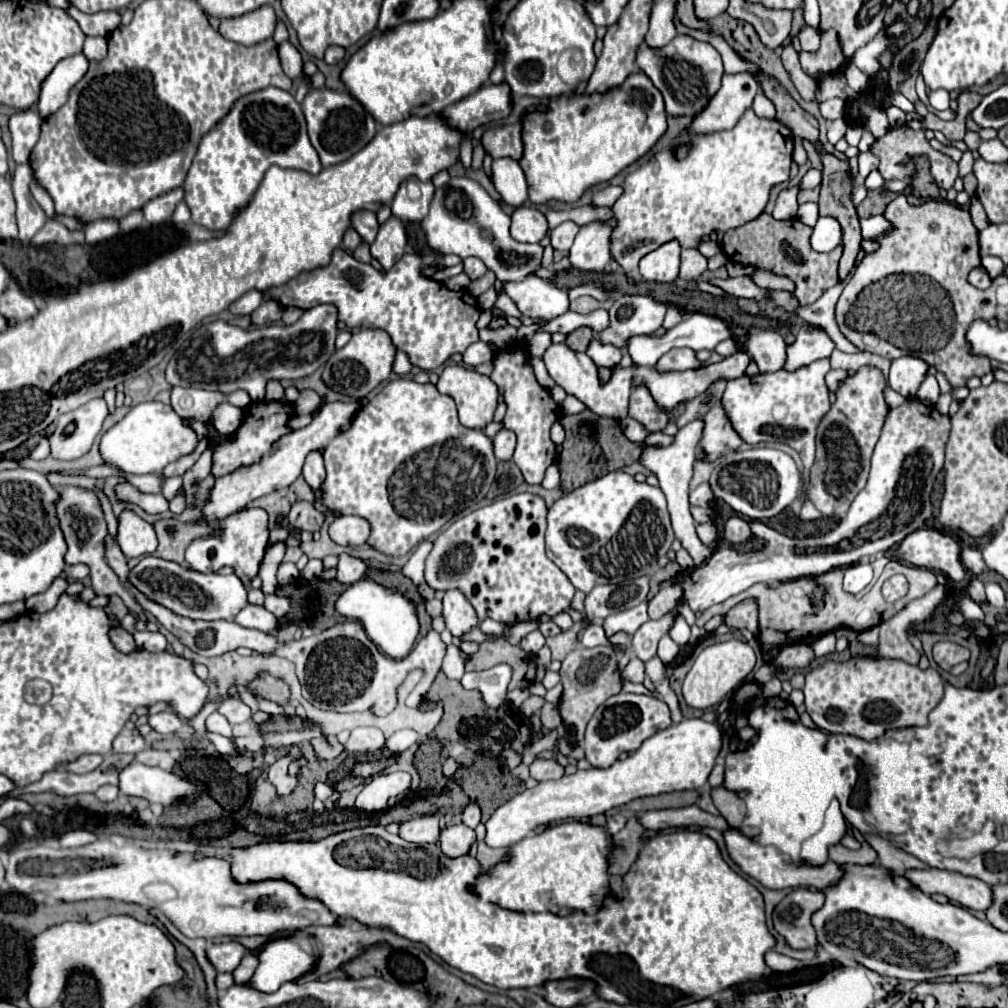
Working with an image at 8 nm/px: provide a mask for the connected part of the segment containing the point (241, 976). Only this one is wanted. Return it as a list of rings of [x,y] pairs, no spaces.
[[[249,952],[249,954],[241,960],[239,968],[233,972],[235,982],[237,982],[237,984],[247,984],[247,982],[251,980],[251,976],[253,976],[253,972],[255,972],[257,966],[259,966],[259,958],[257,958],[257,954],[255,954],[255,952]]]

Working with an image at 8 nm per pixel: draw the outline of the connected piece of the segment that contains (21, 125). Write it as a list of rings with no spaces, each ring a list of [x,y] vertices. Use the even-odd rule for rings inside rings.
[[[35,108],[15,112],[9,116],[9,130],[13,136],[13,160],[17,164],[27,164],[33,146],[39,140],[39,128],[43,118]]]

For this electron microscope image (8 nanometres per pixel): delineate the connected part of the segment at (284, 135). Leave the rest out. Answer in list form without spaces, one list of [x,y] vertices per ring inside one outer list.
[[[269,86],[259,92],[247,94],[239,98],[231,112],[209,132],[203,136],[199,150],[193,158],[191,170],[185,178],[185,202],[191,210],[191,220],[199,226],[205,226],[209,230],[223,230],[229,228],[229,224],[235,220],[235,216],[251,202],[255,190],[259,188],[263,174],[269,166],[283,166],[283,168],[295,168],[295,170],[305,170],[309,174],[319,174],[323,170],[319,156],[315,148],[309,142],[307,136],[307,126],[305,118],[301,112],[299,102],[285,90]]]

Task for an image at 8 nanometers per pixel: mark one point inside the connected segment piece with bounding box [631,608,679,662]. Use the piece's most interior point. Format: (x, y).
(644, 642)

